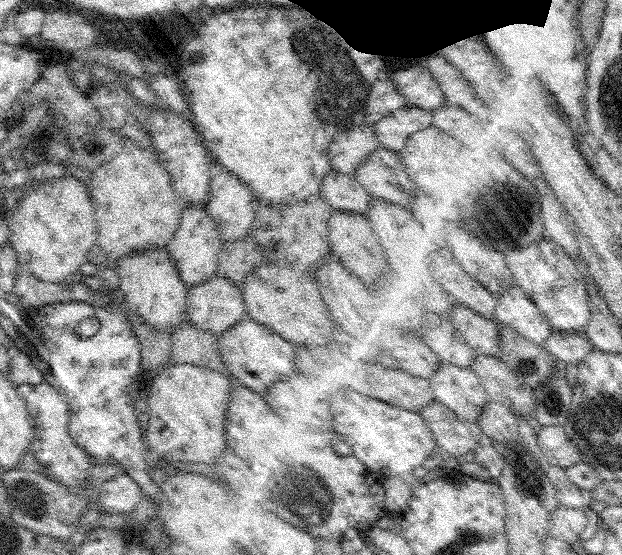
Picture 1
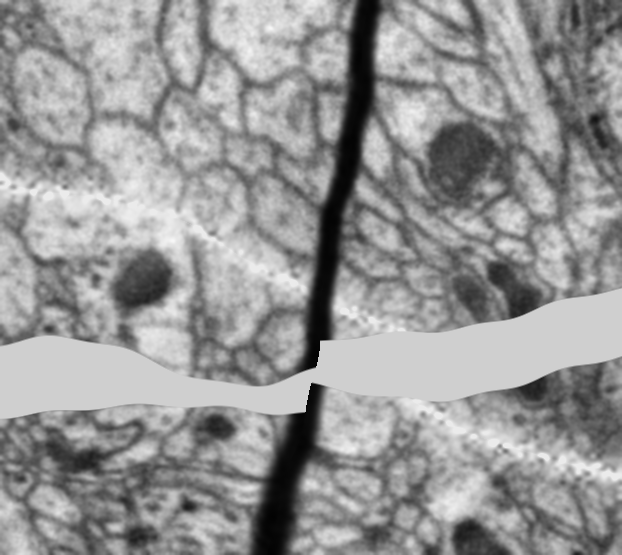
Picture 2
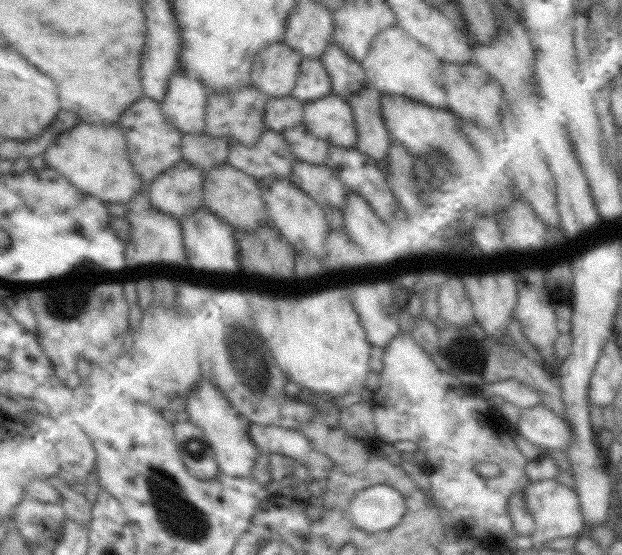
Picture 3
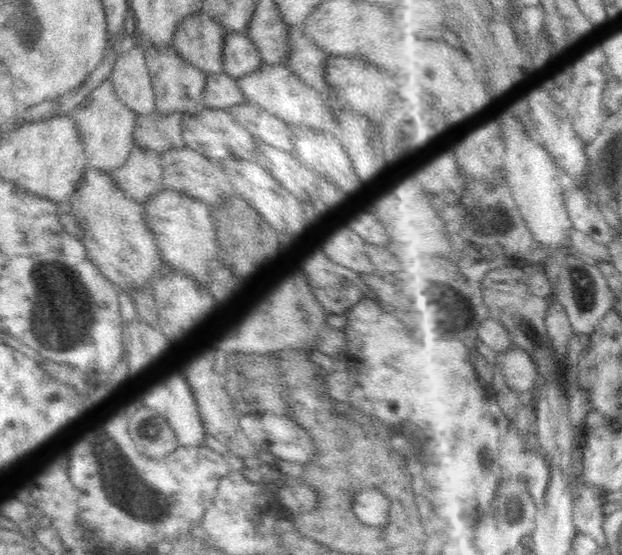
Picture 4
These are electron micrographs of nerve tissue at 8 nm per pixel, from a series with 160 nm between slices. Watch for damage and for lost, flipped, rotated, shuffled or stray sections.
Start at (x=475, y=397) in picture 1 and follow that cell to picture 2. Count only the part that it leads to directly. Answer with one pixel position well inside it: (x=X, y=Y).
(x=389, y=295)

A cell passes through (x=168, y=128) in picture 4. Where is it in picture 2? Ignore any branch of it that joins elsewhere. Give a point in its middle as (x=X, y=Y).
(x=248, y=156)

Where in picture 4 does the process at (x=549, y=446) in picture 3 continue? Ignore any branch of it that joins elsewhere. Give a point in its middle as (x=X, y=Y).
(x=519, y=371)

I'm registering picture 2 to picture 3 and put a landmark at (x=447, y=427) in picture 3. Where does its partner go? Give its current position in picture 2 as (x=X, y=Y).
(x=459, y=495)

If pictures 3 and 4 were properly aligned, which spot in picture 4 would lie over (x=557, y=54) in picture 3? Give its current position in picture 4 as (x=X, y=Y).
(x=514, y=1)

